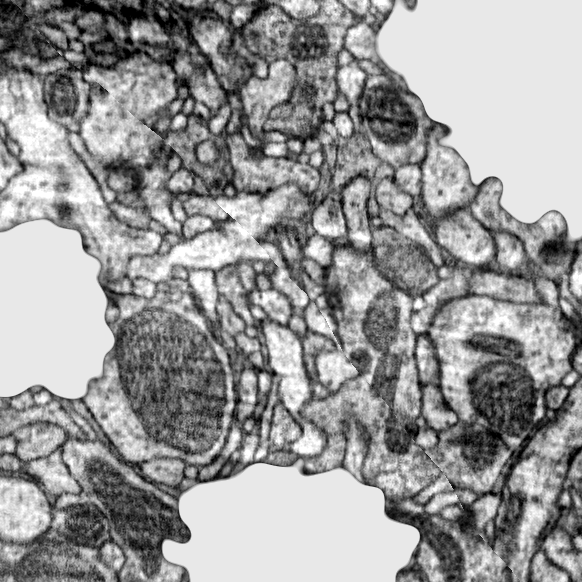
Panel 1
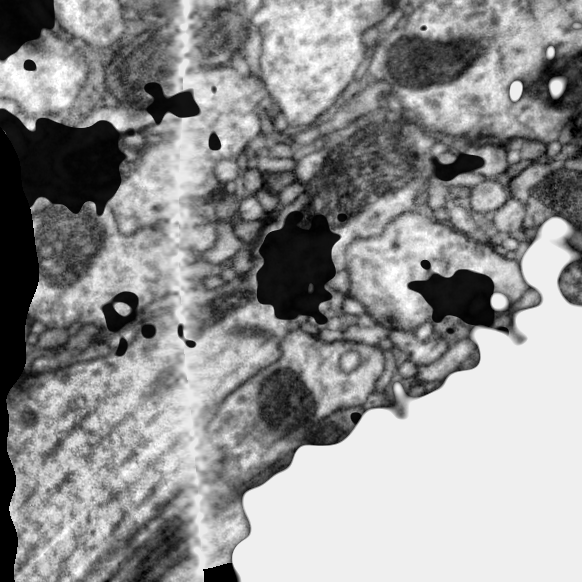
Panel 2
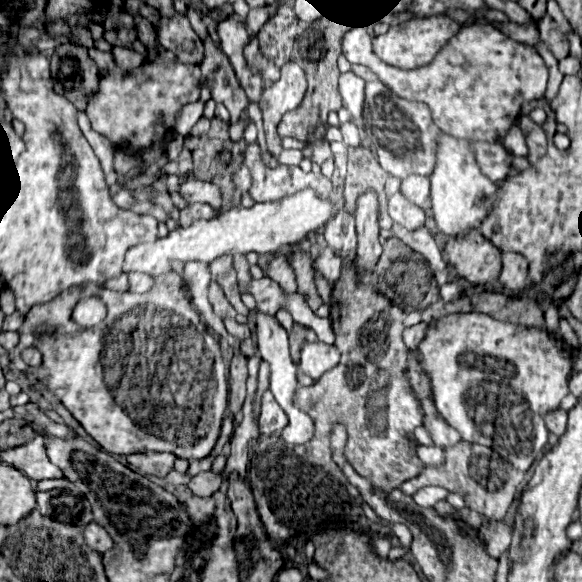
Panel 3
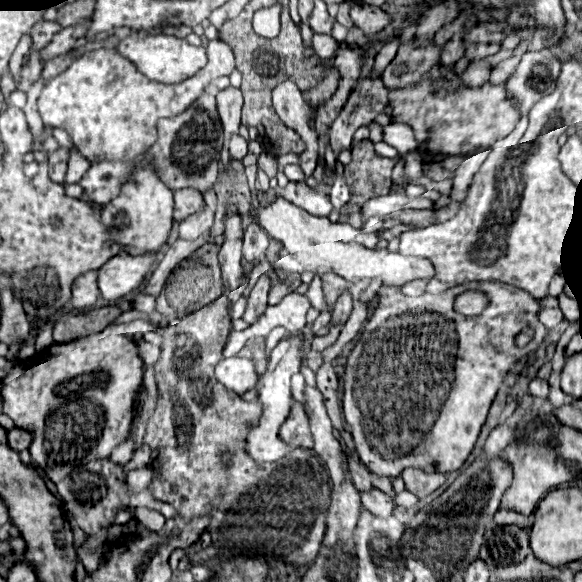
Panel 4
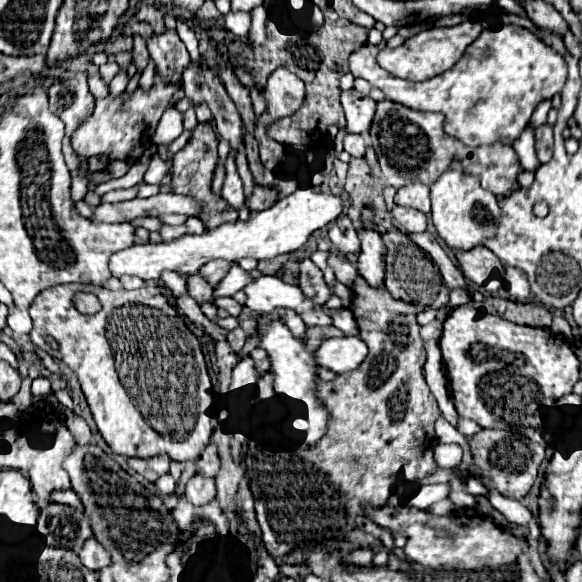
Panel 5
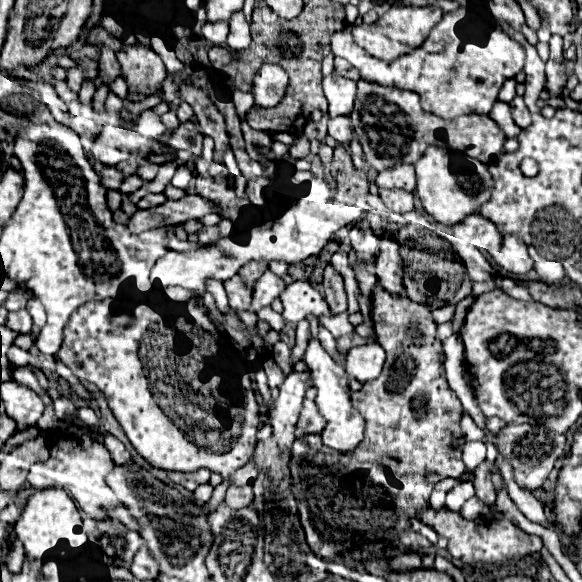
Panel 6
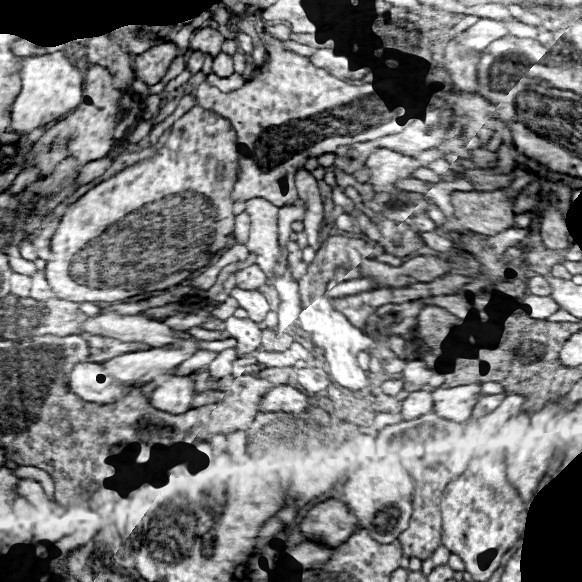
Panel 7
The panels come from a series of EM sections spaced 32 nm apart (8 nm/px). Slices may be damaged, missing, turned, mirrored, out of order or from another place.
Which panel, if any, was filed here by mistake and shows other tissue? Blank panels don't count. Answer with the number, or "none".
2

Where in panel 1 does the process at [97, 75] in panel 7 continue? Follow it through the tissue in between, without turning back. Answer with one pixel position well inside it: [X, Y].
[52, 471]

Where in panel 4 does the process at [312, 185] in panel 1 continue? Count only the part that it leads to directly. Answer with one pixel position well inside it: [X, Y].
[317, 202]

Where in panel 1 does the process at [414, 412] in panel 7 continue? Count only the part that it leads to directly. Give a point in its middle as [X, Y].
[345, 127]

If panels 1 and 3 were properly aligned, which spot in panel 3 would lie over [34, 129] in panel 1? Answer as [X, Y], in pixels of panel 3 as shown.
[39, 105]

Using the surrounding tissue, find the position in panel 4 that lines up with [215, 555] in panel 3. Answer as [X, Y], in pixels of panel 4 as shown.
[373, 572]

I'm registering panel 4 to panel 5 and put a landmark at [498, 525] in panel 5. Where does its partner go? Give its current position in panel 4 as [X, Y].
[107, 556]

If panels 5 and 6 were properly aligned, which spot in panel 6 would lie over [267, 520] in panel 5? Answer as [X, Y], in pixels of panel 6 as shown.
[308, 519]

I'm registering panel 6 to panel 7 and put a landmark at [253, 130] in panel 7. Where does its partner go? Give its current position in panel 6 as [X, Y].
[82, 284]

